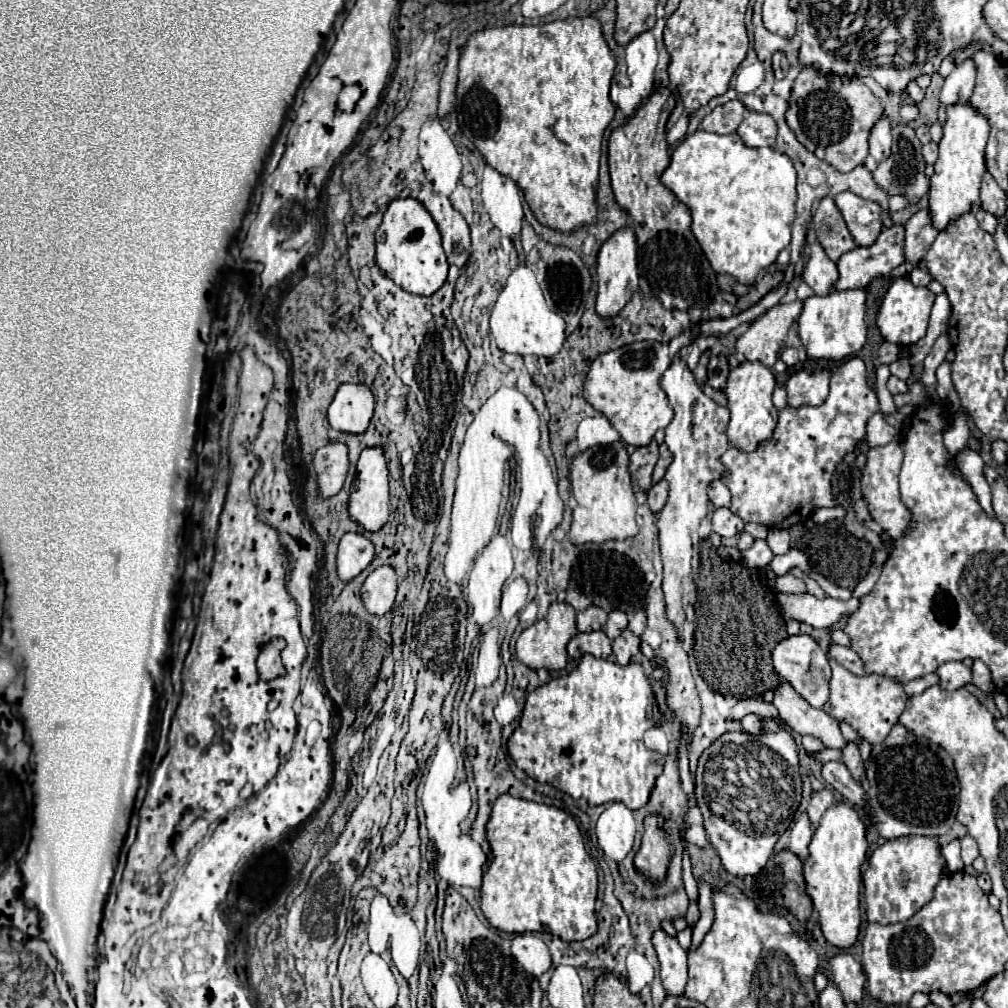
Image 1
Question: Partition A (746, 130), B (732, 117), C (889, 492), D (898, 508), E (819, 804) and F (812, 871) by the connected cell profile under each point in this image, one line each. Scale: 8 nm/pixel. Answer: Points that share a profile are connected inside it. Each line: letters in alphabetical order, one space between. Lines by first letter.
A
B
C D
E
F

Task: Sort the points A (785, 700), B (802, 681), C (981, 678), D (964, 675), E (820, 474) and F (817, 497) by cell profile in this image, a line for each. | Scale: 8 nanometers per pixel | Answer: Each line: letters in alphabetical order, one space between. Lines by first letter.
A
B
C
D
E F

